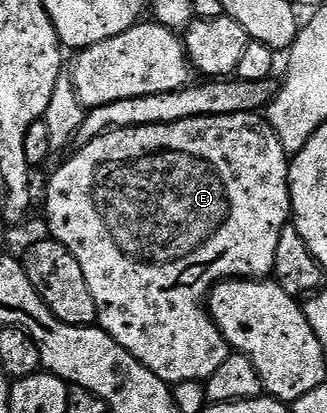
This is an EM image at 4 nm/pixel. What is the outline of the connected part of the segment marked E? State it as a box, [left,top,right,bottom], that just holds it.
[47,112,291,386]

